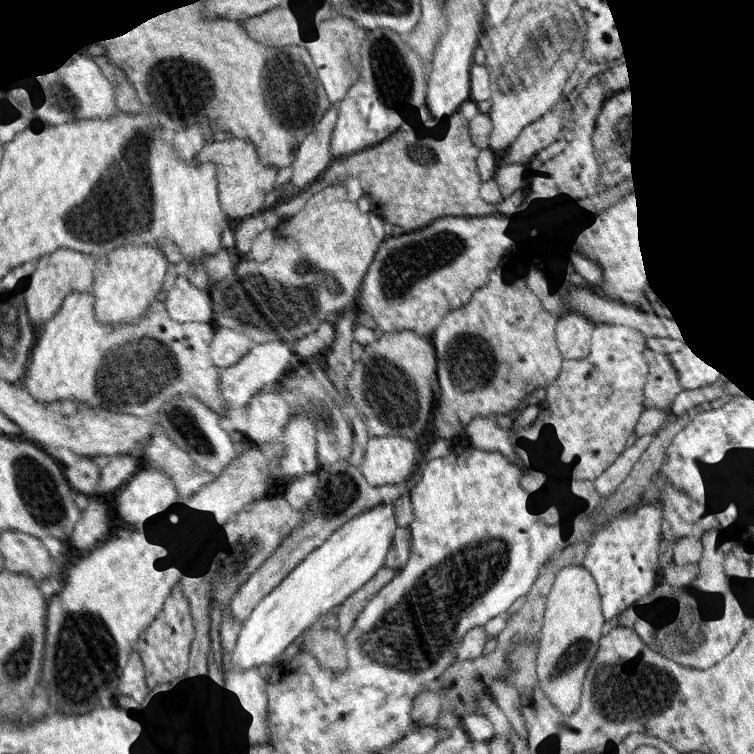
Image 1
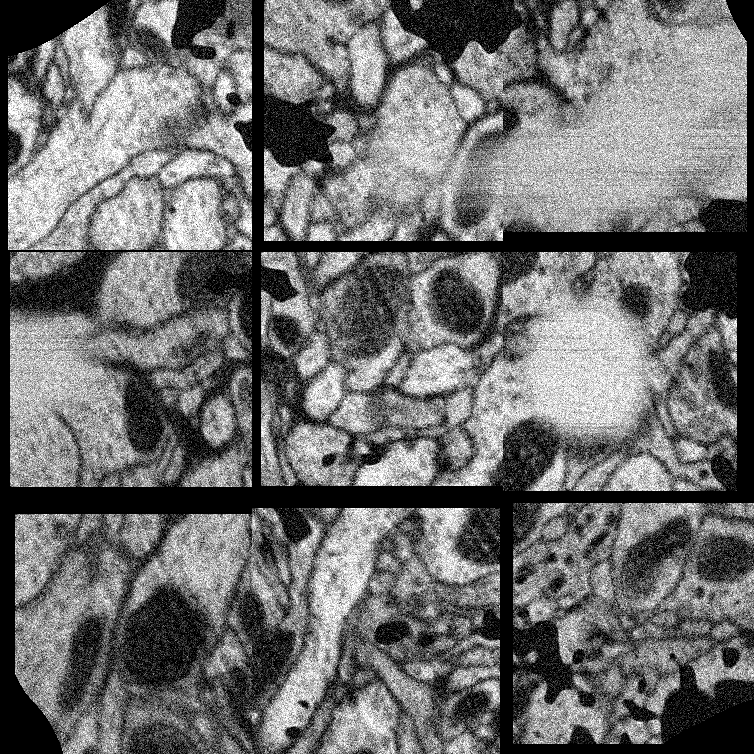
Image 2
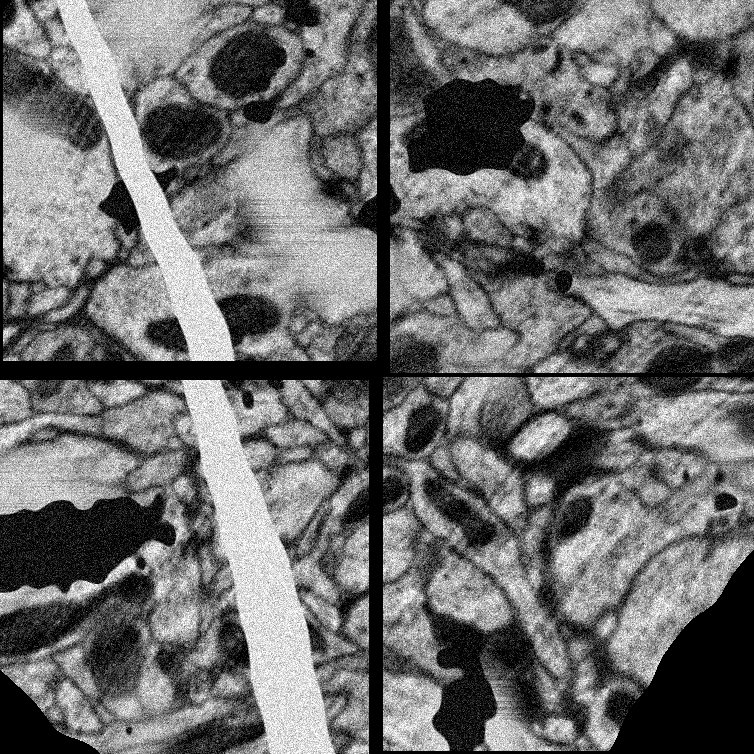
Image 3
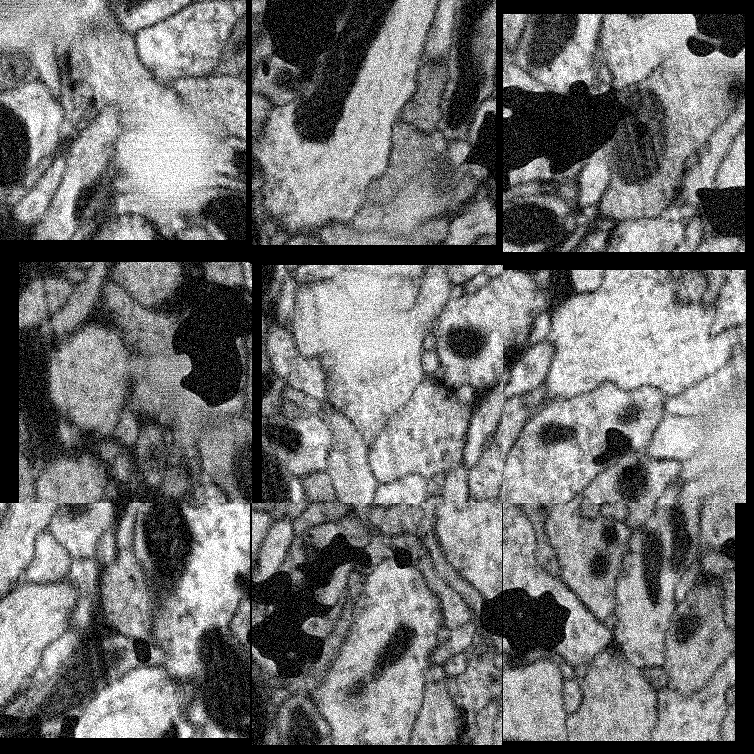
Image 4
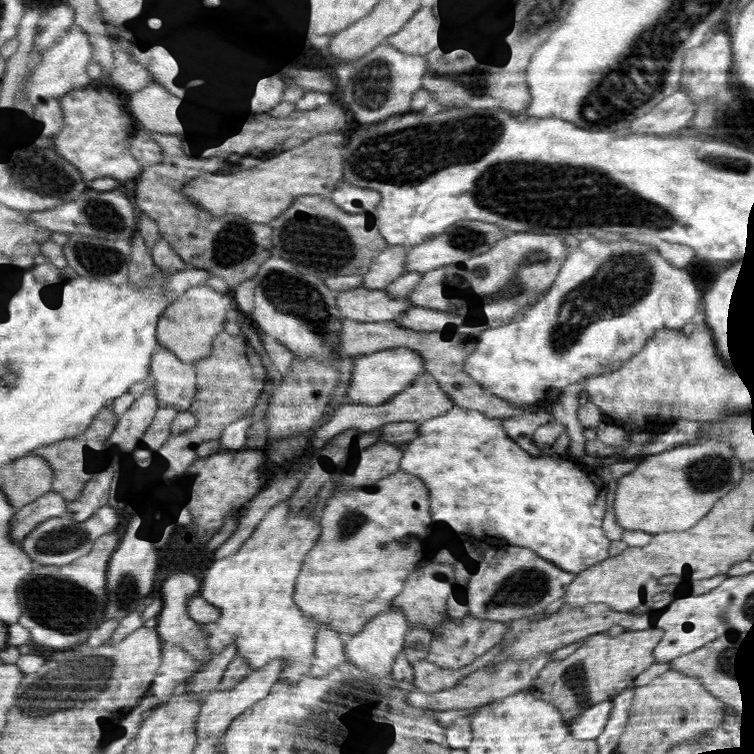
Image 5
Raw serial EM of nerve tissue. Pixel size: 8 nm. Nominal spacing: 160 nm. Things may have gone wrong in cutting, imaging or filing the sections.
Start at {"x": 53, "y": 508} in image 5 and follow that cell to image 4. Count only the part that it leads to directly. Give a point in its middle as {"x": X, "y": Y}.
{"x": 479, "y": 26}

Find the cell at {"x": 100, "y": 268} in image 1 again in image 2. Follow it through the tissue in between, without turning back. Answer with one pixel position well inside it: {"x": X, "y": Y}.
{"x": 193, "y": 222}

